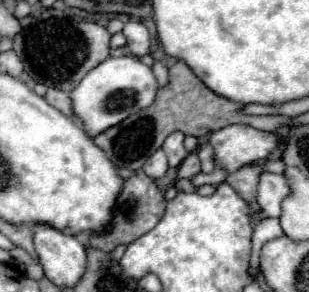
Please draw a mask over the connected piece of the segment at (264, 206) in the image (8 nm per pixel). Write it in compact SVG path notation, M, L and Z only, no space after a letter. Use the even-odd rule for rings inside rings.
M262 171L256 195L262 213L268 217L280 217L280 203L284 195L288 195L288 185L284 183L284 177L278 173Z

